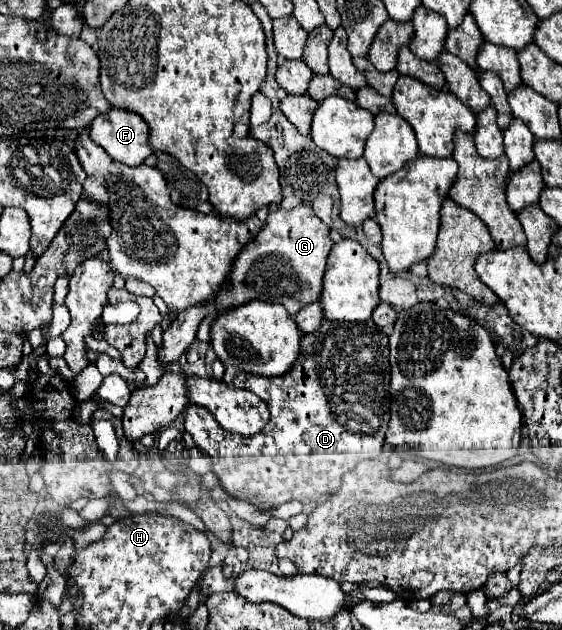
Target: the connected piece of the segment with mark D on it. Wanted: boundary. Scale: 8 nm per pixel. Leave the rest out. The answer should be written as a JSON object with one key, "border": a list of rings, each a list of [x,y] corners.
{"border":[[[325,319],[317,333],[301,337],[301,353],[285,377],[257,377],[227,367],[223,383],[259,395],[271,413],[265,431],[253,437],[241,437],[221,429],[213,413],[201,405],[189,405],[185,409],[185,431],[213,459],[213,473],[219,477],[221,487],[235,499],[249,501],[265,511],[291,499],[317,503],[319,497],[337,493],[343,475],[357,463],[381,455],[389,423],[389,345],[385,331],[373,321],[339,323]]]}

